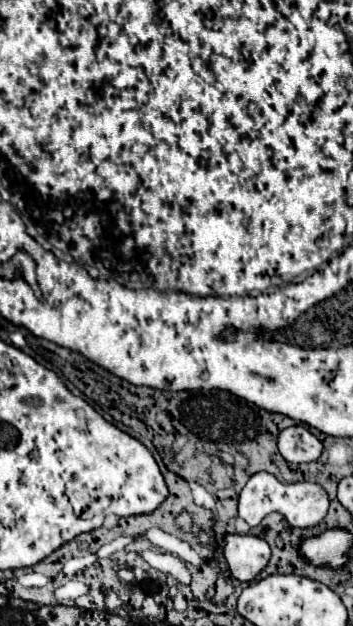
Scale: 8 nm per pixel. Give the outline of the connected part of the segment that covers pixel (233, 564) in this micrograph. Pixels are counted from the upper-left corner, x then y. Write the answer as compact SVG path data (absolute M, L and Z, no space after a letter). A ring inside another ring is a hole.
M223 534L223 556L231 574L241 580L253 580L267 564L271 552L269 544L251 534Z

